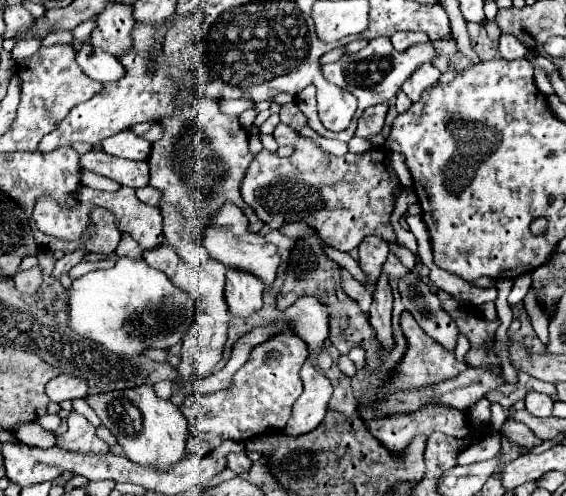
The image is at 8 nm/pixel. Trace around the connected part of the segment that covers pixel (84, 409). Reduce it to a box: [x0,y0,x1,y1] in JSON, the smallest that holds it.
[73,399,101,425]

